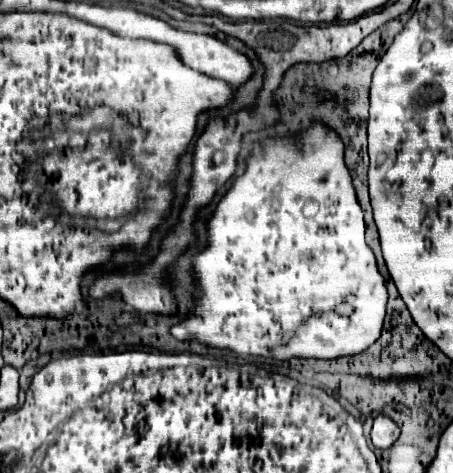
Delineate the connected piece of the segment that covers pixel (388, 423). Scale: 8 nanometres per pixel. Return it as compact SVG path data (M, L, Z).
M378 416L374 420L372 432L370 432L370 440L374 444L374 448L390 448L400 436L400 428L394 420L390 420L388 416Z

